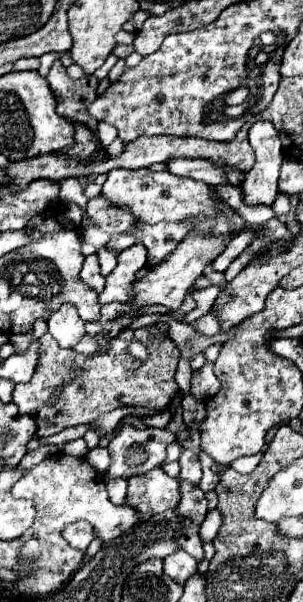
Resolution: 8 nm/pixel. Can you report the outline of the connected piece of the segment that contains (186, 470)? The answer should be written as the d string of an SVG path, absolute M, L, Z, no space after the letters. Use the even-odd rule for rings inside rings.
M183 448L179 464L181 464L181 478L199 484L199 480L201 480L201 462L199 462L197 454L187 450L187 448Z

